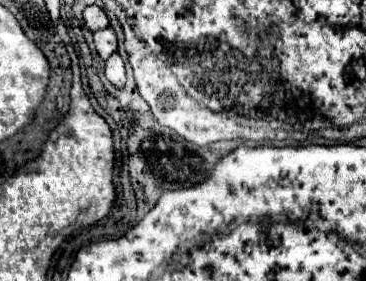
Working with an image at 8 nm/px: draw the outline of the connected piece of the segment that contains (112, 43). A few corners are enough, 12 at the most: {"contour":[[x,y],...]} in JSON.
{"contour":[[111,27],[93,35],[103,61],[117,51],[117,35]]}

